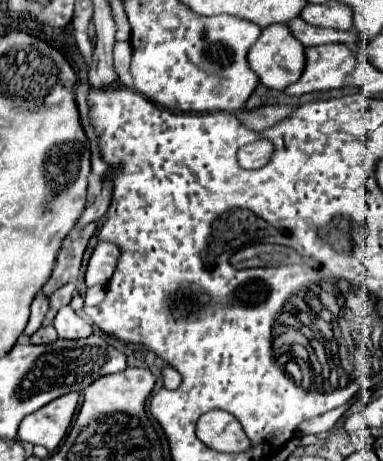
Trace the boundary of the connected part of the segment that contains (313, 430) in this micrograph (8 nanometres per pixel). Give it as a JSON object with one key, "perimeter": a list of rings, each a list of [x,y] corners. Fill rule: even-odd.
{"perimeter":[[[354,400],[342,405],[342,408],[334,408],[334,410],[322,414],[322,416],[318,416],[318,418],[312,418],[312,420],[302,422],[302,424],[298,426],[298,434],[302,436],[302,434],[326,434],[326,432],[330,432],[330,424],[332,424],[332,422],[334,422],[334,424],[338,422],[338,418],[350,408],[352,401]]]}

